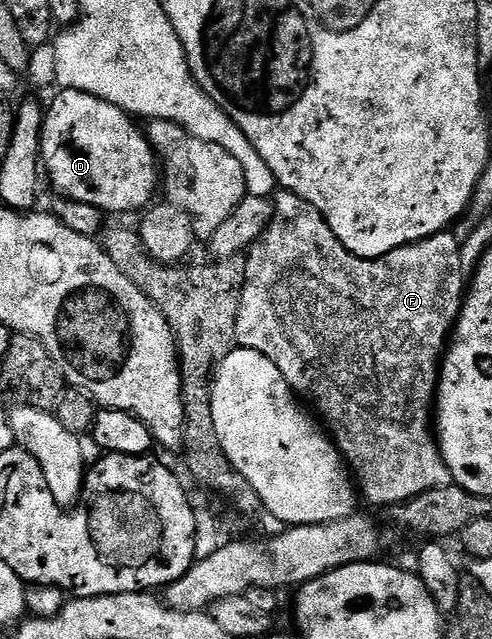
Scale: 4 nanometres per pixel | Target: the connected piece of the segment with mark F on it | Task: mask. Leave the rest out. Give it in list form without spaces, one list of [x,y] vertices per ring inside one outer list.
[[[279,192],[273,198],[273,213],[267,229],[258,235],[257,241],[247,254],[245,284],[235,321],[235,340],[242,349],[261,352],[261,356],[273,360],[273,364],[277,364],[281,376],[285,376],[292,391],[300,399],[308,398],[319,409],[318,417],[325,423],[326,433],[338,446],[362,497],[364,494],[369,501],[376,502],[383,508],[390,508],[409,501],[418,494],[429,492],[430,489],[445,488],[452,483],[451,472],[445,464],[443,453],[439,451],[437,434],[433,429],[433,407],[437,402],[443,355],[458,321],[459,311],[463,309],[464,297],[463,258],[459,255],[459,242],[451,232],[434,234],[420,242],[397,248],[380,258],[358,258],[339,243],[337,236],[333,236],[329,224],[323,219],[321,212],[313,208],[313,204],[301,200],[301,196],[296,194]]]

